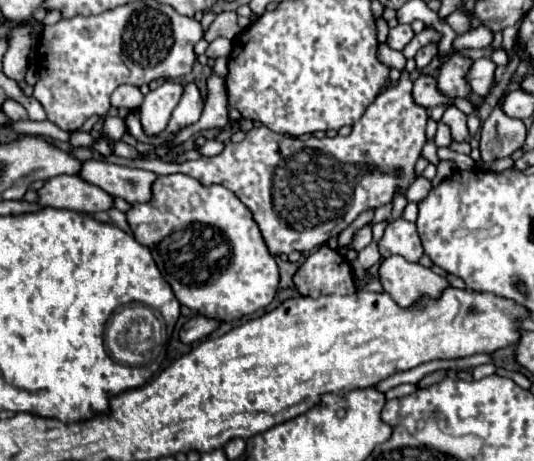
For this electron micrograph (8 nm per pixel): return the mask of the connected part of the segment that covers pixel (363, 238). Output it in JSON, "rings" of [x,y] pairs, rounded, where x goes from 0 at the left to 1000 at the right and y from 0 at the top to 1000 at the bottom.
{"rings":[[[687,484],[687,488],[680,488],[665,510],[661,510],[661,518],[657,518],[657,527],[654,531],[646,531],[646,536],[631,536],[631,549],[639,549],[642,557],[650,553],[650,544],[676,544],[680,536],[687,536],[695,527],[695,484]]]}

